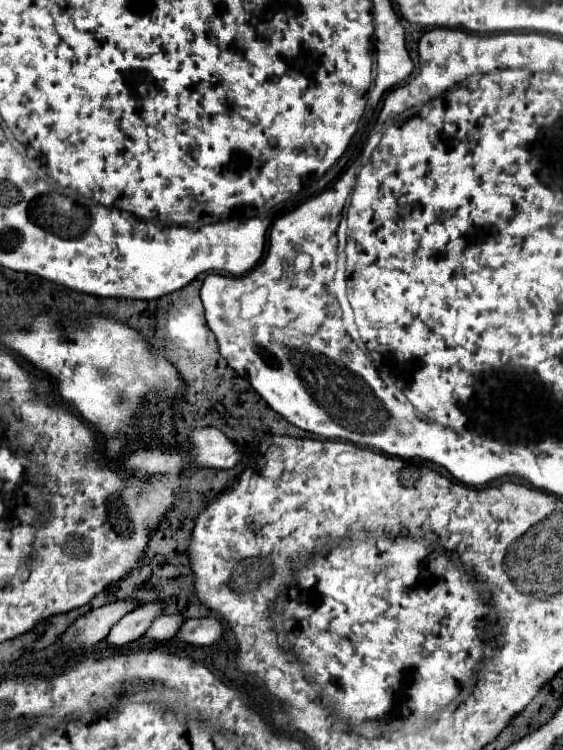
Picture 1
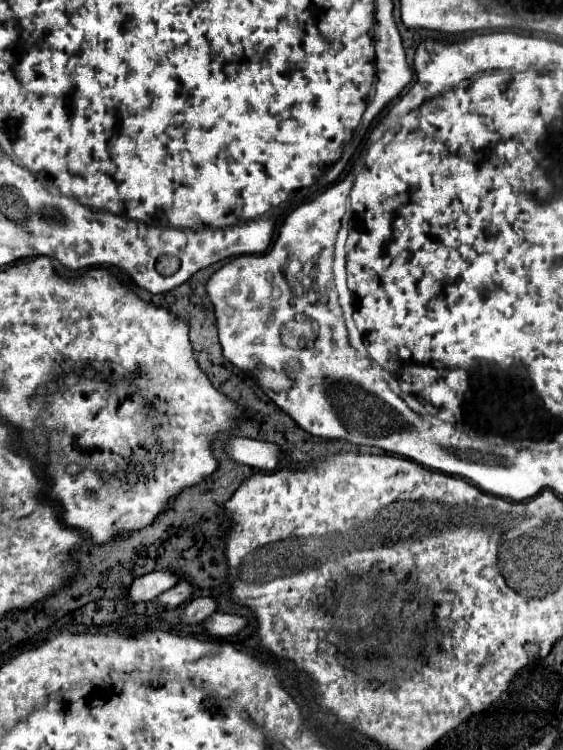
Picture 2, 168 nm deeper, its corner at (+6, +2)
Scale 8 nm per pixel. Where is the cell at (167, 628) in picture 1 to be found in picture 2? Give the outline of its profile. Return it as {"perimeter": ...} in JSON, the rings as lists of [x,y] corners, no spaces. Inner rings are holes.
{"perimeter":[[[202,597],[202,599],[194,599],[192,603],[188,603],[184,607],[184,611],[180,613],[180,619],[184,623],[200,623],[214,611],[216,611],[216,601],[210,597]]]}

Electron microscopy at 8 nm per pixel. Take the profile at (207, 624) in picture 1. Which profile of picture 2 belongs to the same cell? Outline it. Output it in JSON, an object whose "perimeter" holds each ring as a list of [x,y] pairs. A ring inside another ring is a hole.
{"perimeter":[[[212,613],[212,617],[202,621],[206,631],[214,637],[228,637],[232,633],[238,633],[242,627],[246,627],[246,619],[238,615],[226,615],[226,613]]]}

